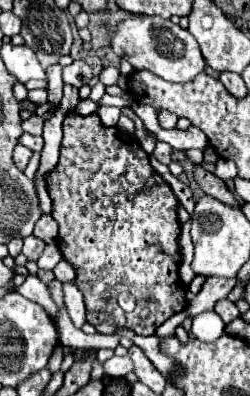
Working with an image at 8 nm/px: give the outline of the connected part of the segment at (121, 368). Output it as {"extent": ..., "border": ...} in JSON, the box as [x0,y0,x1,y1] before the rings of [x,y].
{"extent":[104,356,134,378],"border":[[[114,356],[108,362],[104,362],[104,372],[114,378],[122,378],[132,370],[134,370],[134,364],[132,364],[130,356]]]}

